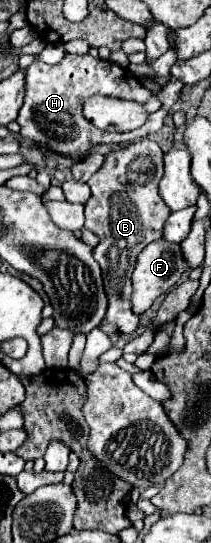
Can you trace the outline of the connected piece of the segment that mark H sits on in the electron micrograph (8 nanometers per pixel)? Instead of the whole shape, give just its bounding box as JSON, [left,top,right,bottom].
[17,54,183,156]

